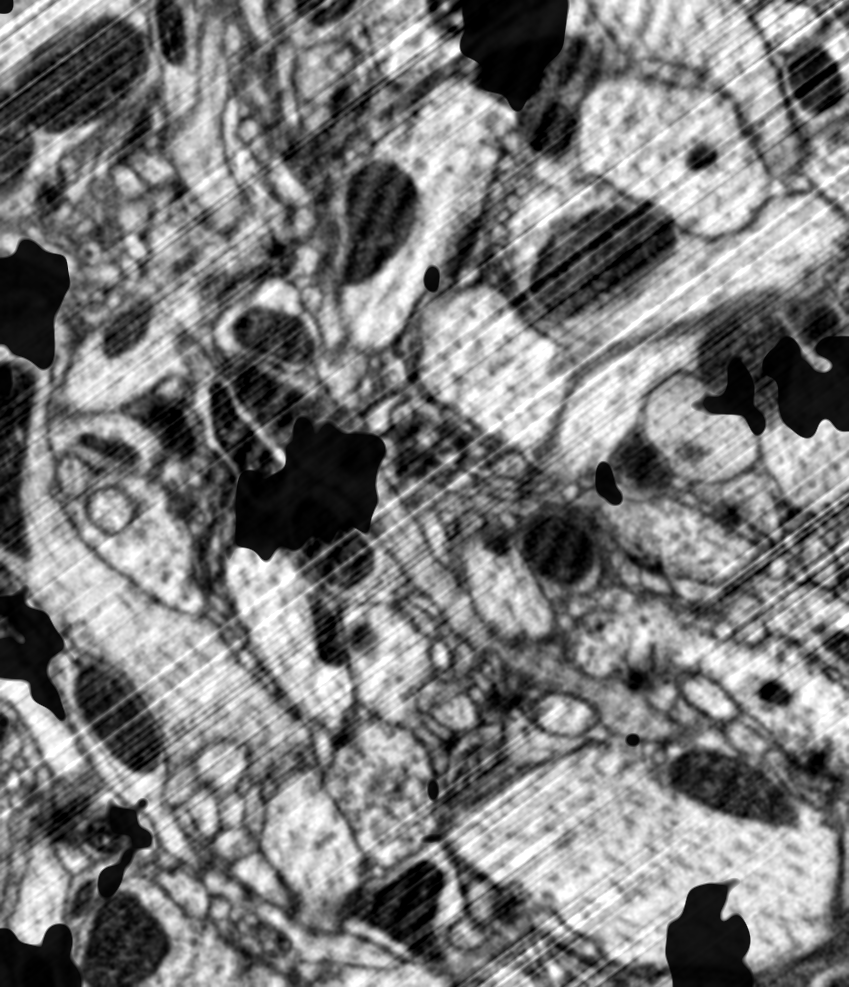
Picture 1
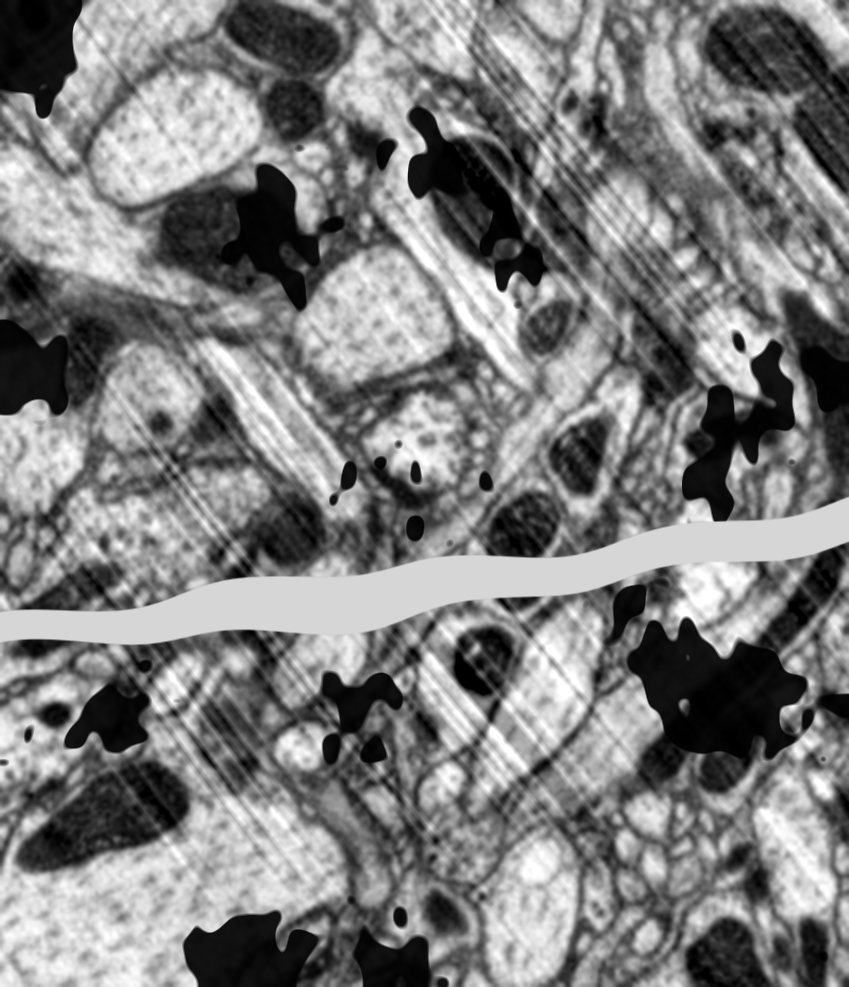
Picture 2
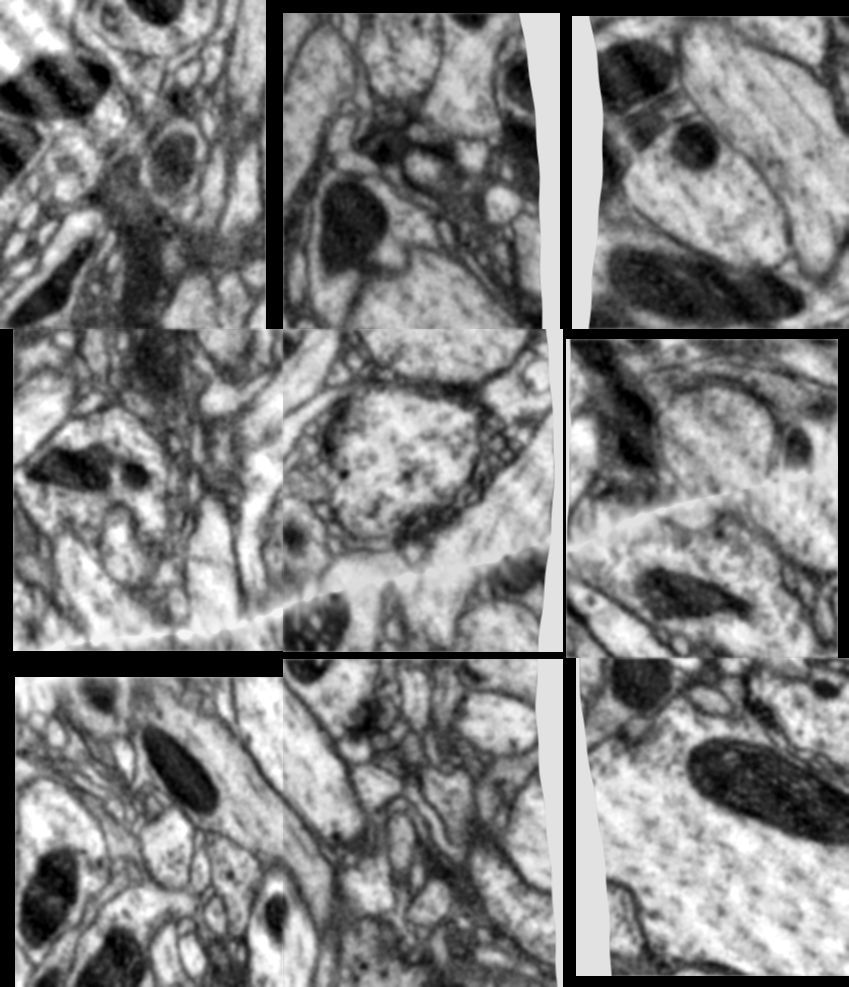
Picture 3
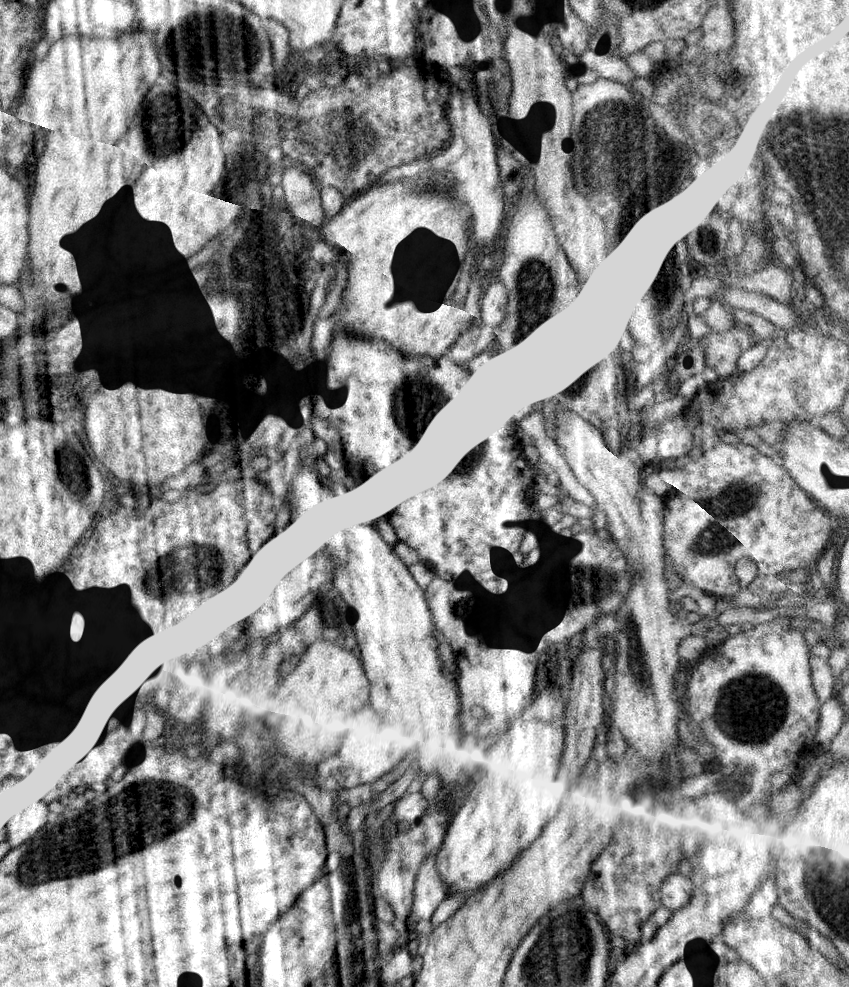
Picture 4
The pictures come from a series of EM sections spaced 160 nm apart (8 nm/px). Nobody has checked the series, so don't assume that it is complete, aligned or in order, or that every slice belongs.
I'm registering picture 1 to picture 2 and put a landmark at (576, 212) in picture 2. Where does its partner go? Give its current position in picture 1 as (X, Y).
(269, 234)

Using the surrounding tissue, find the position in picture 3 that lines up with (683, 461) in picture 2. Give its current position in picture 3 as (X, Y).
(146, 472)

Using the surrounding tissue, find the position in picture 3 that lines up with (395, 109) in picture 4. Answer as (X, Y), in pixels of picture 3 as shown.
(390, 147)

